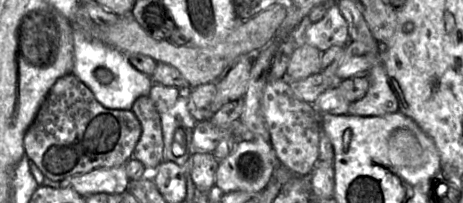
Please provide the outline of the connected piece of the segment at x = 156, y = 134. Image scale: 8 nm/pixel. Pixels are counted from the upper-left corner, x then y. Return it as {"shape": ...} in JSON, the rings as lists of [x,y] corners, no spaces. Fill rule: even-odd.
{"shape":[[[148,95],[139,97],[134,102],[132,111],[142,128],[132,158],[140,161],[151,173],[165,160],[161,114]]]}

